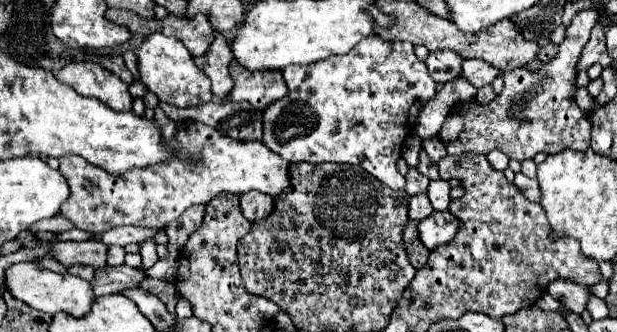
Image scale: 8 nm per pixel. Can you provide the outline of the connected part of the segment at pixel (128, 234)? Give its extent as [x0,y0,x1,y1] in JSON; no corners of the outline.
[93,226,157,246]

